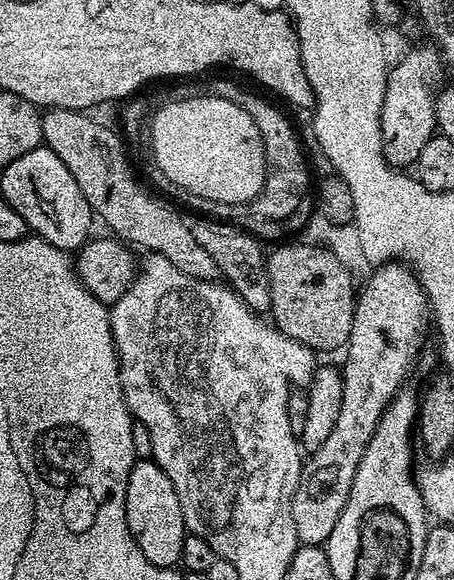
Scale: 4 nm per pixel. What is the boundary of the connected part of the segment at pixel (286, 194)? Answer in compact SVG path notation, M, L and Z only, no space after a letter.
M214 81L208 89L209 96L223 97L232 103L239 105L244 111L248 111L248 115L252 115L252 119L256 123L256 127L260 127L260 135L264 139L264 151L266 152L266 182L260 191L260 195L249 202L248 211L250 217L267 217L268 219L284 219L288 215L292 215L292 211L296 211L296 206L301 201L307 200L308 194L311 192L312 181L310 185L310 169L306 166L306 153L302 150L302 141L298 138L298 133L294 130L294 125L273 105L270 101L265 101L262 97L257 97L254 93L249 93L246 89L241 89L234 81Z

